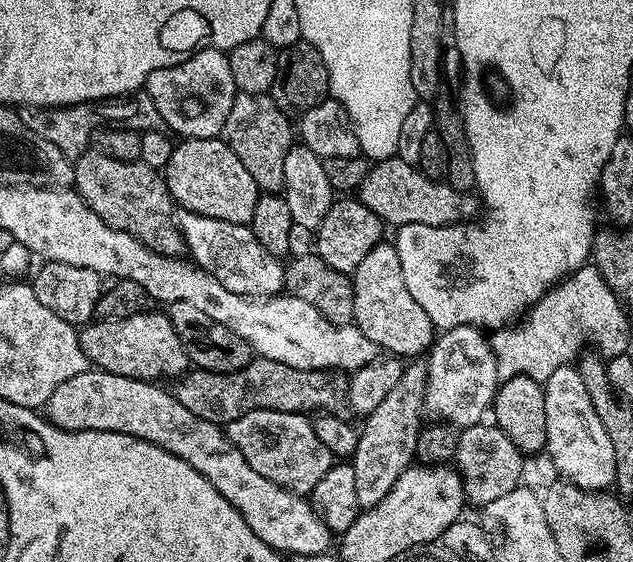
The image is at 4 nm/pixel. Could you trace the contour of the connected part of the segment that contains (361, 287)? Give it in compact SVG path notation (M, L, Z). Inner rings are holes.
M382 242L374 246L371 254L367 254L367 258L363 258L363 262L359 262L359 266L352 272L351 277L354 288L352 323L363 335L371 338L371 342L375 342L378 349L385 351L386 348L389 351L386 353L397 358L417 358L428 353L435 339L435 329L431 318L427 318L427 310L423 310L423 306L419 306L419 302L415 302L415 298L411 298L411 294L407 290L407 282L403 282L403 270L399 267L399 254L392 243Z

